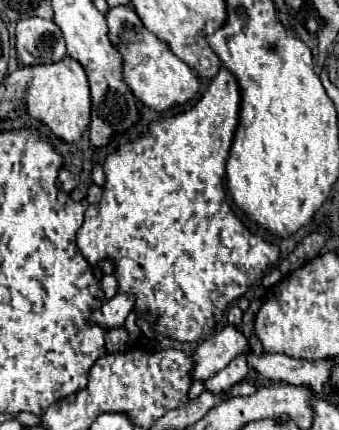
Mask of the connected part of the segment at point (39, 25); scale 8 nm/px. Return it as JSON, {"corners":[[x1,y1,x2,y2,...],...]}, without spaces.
{"corners":[[26,18,16,26,16,50,24,66,52,64,66,56,60,28,46,18]]}

